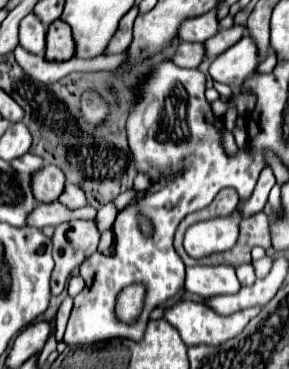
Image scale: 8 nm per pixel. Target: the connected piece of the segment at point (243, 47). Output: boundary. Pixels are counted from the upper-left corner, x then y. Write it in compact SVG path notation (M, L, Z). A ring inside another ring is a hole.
M245 32L245 36L231 46L225 54L219 54L209 68L213 80L229 84L231 88L241 88L243 80L251 76L259 66L259 50L255 50L255 40Z

